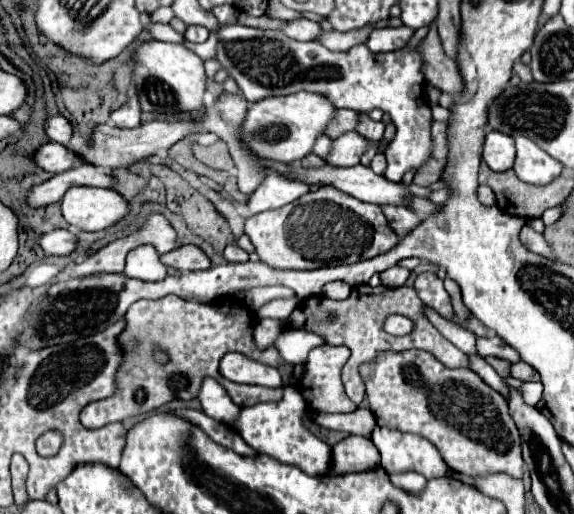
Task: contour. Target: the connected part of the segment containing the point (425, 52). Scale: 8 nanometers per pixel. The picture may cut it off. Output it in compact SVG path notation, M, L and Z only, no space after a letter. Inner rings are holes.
M435 20L429 26L429 32L422 44L421 63L427 85L451 95L461 93L463 85L457 63L451 57L445 57Z

